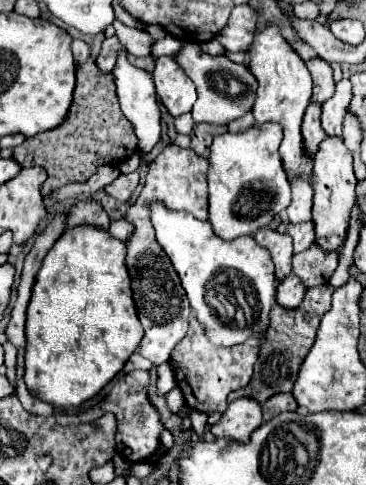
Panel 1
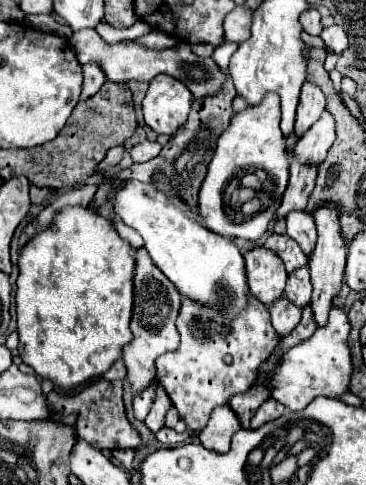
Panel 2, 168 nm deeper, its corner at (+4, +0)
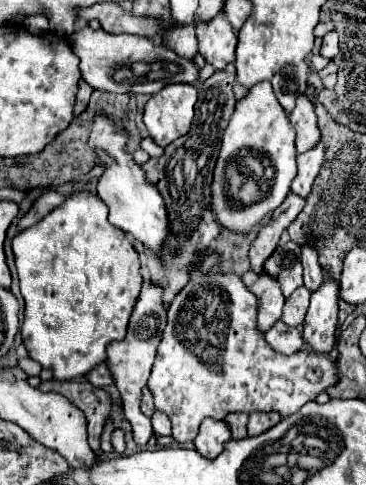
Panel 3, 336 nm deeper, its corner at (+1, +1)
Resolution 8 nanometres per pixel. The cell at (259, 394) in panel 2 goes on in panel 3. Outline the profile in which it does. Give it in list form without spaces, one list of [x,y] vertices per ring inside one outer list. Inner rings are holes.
[[[230,413],[226,415],[226,421],[232,429],[232,439],[242,439],[246,437],[246,423],[248,423],[248,413]]]

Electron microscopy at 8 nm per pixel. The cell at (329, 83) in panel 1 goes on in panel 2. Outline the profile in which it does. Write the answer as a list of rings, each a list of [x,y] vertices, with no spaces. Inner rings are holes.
[[[305,82],[303,88],[301,88],[301,98],[299,98],[299,106],[297,106],[293,134],[297,138],[301,138],[319,120],[323,110],[325,110],[325,96],[323,96],[323,92],[315,84]]]

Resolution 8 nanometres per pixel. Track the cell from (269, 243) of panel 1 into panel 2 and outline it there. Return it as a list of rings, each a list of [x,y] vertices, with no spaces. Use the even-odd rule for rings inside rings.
[[[255,248],[245,254],[245,270],[251,294],[267,308],[283,296],[287,274],[277,254],[265,248]]]

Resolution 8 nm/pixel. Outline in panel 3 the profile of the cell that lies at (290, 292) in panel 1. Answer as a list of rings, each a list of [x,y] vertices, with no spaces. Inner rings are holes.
[[[276,321],[268,331],[266,331],[266,341],[270,347],[274,347],[278,353],[290,355],[298,349],[302,349],[304,339],[302,339],[302,327],[286,327],[286,323]]]

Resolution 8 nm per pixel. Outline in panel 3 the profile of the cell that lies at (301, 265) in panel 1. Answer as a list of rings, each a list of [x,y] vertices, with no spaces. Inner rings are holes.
[[[300,285],[288,299],[284,305],[284,315],[282,321],[290,327],[294,325],[302,325],[306,311],[308,311],[308,301],[310,301],[310,291],[306,285]]]

